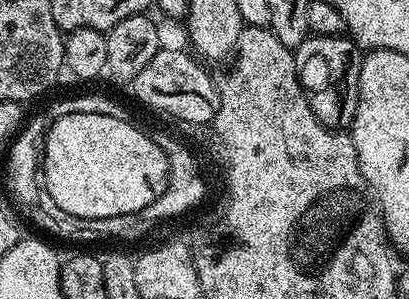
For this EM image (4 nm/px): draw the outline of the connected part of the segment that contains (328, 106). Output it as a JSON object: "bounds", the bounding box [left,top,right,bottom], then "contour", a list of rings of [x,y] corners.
{"bounds":[297,36,361,130],"contour":[[[312,36],[301,42],[297,49],[301,59],[298,61],[299,84],[305,98],[317,114],[319,121],[332,130],[350,129],[357,114],[359,101],[359,66],[361,49],[354,40],[342,36]]]}

